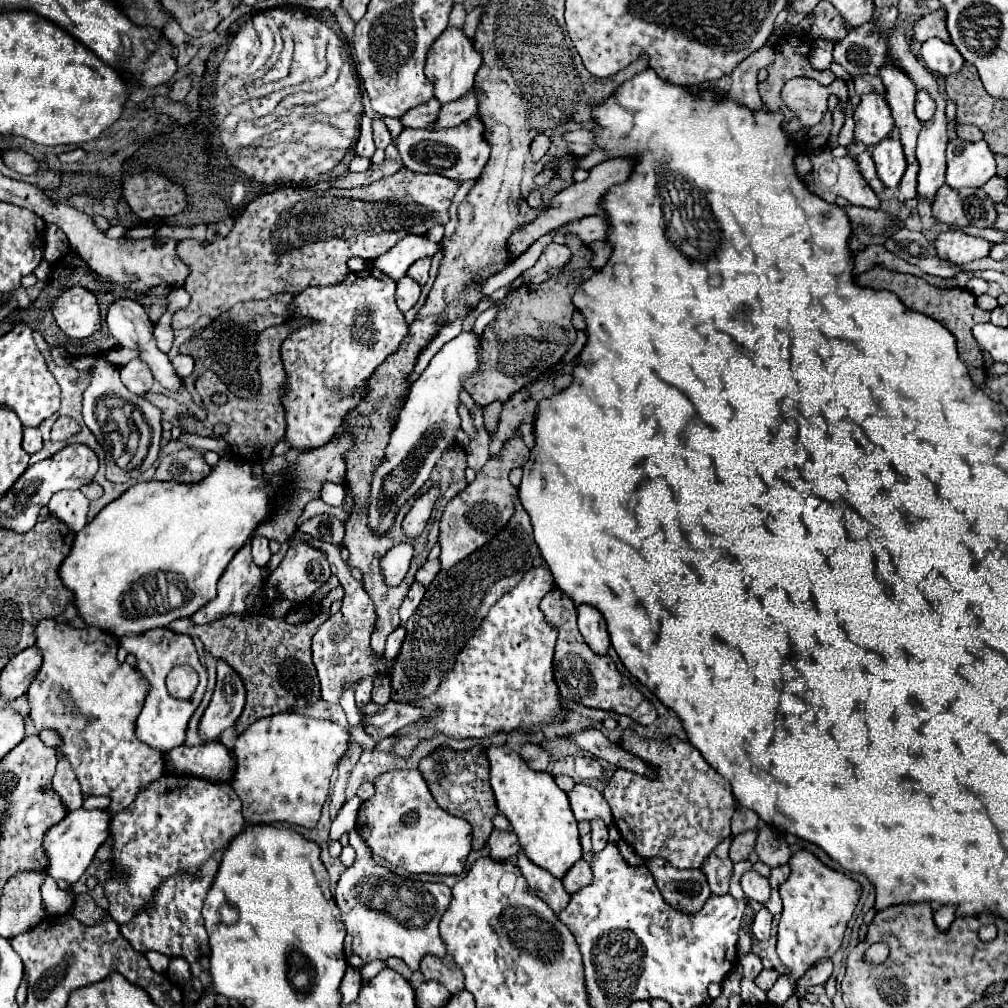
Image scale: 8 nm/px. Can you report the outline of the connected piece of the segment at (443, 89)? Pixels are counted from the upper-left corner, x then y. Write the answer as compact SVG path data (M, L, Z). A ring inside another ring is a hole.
M448 28L444 30L436 42L432 44L428 52L428 62L426 62L426 76L434 84L434 98L440 100L440 104L448 104L452 100L464 98L472 86L474 86L474 76L480 68L480 52L474 50L472 40L464 36L460 28Z

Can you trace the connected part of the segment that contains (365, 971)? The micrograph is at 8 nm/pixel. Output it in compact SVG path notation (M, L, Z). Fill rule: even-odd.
M374 960L364 965L362 968L360 968L360 974L362 976L363 982L371 980L383 968L386 968L386 963L381 960Z

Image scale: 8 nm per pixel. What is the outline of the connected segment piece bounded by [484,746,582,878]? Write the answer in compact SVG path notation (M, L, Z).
M490 746L484 750L484 754L490 762L490 784L496 796L498 810L510 820L512 830L520 838L524 854L534 864L548 870L552 876L562 878L568 868L572 868L572 864L582 858L576 818L570 810L566 792L556 786L552 774L534 772L516 752L506 746Z

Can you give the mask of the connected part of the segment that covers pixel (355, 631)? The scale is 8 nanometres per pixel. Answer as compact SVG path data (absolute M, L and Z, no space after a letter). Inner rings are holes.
M296 532L296 536L306 540L306 542L310 542L316 548L320 548L322 552L326 552L330 568L332 568L332 574L340 580L340 586L344 588L342 608L336 614L332 614L318 628L318 632L312 638L312 654L314 654L314 666L316 666L318 678L320 678L322 700L338 702L344 686L348 686L350 682L358 684L362 678L376 678L376 676L384 676L384 672L386 672L384 660L382 658L374 658L372 656L372 648L370 648L370 636L372 636L374 624L376 624L376 610L374 610L374 604L372 604L370 596L362 588L362 582L352 578L348 564L340 558L340 546L314 540L314 538L310 538L310 536L302 534L302 532Z

